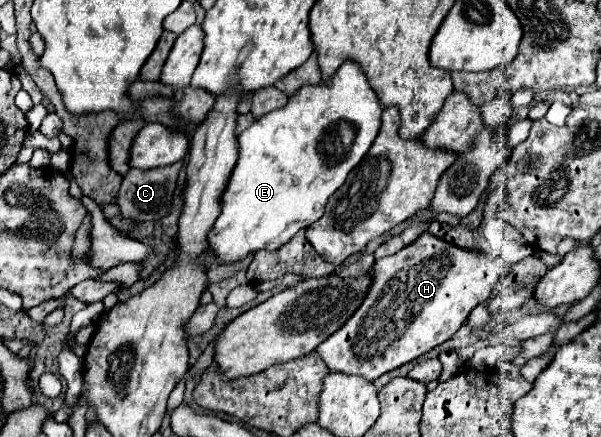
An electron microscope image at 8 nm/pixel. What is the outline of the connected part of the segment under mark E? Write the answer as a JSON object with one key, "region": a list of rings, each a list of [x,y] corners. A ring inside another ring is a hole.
{"region":[[[345,60],[327,82],[303,84],[297,94],[289,96],[285,106],[255,120],[239,134],[239,160],[223,194],[221,216],[209,234],[211,248],[217,252],[219,260],[235,262],[261,248],[277,250],[301,228],[309,228],[317,218],[321,218],[329,196],[361,162],[381,128],[383,104],[377,100],[379,98],[369,86],[361,66],[355,60]]]}

